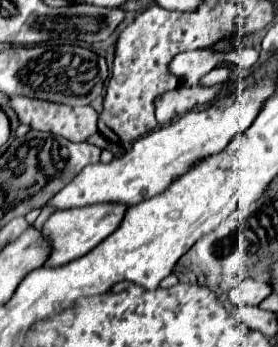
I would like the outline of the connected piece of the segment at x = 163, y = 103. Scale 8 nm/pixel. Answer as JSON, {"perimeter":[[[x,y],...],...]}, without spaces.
{"perimeter":[[[215,85],[215,87],[177,87],[175,91],[163,93],[161,97],[157,97],[155,101],[155,115],[157,121],[169,123],[175,117],[183,115],[185,111],[191,111],[197,105],[209,103],[215,99],[215,95],[223,89],[223,85]]]}

